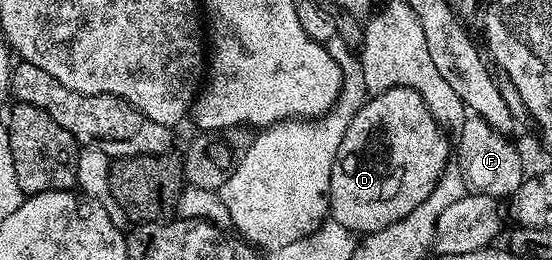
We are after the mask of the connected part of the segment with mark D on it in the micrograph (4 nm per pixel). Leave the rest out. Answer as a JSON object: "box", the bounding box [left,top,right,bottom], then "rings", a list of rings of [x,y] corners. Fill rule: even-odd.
{"box":[329,86,452,236],"rings":[[[397,86],[391,90],[385,90],[383,94],[367,97],[366,103],[358,109],[356,116],[352,116],[352,124],[348,124],[348,132],[344,132],[344,140],[340,140],[340,148],[336,152],[336,160],[332,164],[329,213],[332,215],[333,221],[344,224],[344,228],[353,230],[355,235],[365,236],[372,232],[380,232],[380,228],[388,228],[388,224],[396,224],[396,220],[404,220],[404,216],[408,216],[408,212],[412,212],[412,208],[420,208],[420,204],[424,204],[424,200],[428,200],[432,188],[436,188],[440,176],[446,171],[447,166],[451,165],[452,142],[451,139],[449,142],[446,137],[448,137],[447,131],[427,111],[420,92],[407,86]]]}

